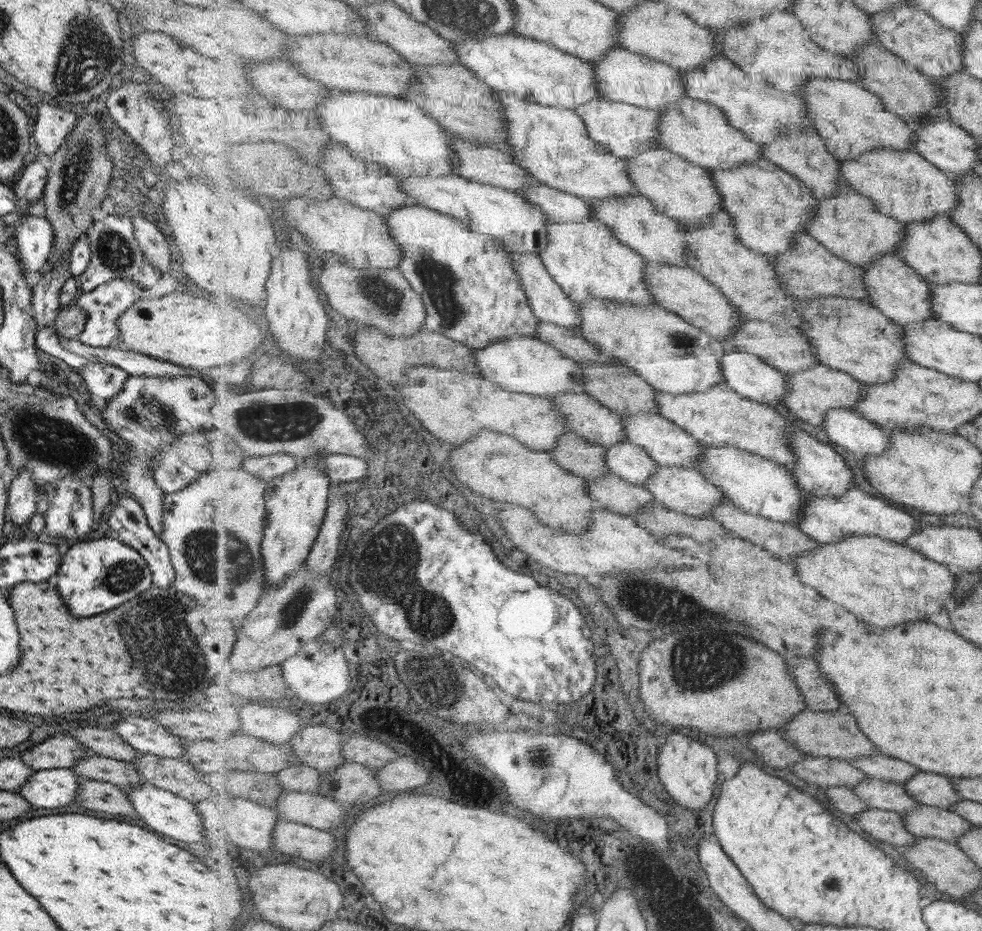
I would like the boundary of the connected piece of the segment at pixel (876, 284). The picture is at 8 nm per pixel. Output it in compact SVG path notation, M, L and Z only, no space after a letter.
M886 254L873 260L870 266L865 266L863 283L868 286L869 302L882 310L895 323L906 326L927 322L930 318L937 318L934 311L934 294L932 284L921 277L921 274L899 254Z

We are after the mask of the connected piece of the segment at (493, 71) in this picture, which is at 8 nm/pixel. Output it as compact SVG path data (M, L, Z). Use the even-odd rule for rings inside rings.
M516 33L493 37L476 35L469 41L456 42L456 49L460 54L459 65L469 68L495 91L522 95L529 102L576 110L602 96L593 63L548 42L525 38Z

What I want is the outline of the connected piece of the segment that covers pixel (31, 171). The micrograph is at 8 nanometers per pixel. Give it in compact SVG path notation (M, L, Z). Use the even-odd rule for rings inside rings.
M41 155L37 156L23 167L22 175L19 175L17 182L13 185L16 194L16 208L13 211L17 214L18 219L14 224L6 223L6 229L10 241L14 243L14 234L20 218L23 215L29 215L28 208L39 202L39 198L42 196L48 173L47 159Z

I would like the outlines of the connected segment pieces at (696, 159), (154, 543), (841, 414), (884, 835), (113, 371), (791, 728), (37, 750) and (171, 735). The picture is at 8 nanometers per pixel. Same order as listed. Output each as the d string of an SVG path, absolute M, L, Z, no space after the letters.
M687 96L673 108L661 111L661 114L660 148L675 152L708 170L732 170L746 162L757 162L764 158L763 144L753 142L745 132L735 128L720 106Z
M121 495L121 536L119 541L137 551L151 571L152 583L167 588L175 573L168 550L146 525L145 513L132 499Z
M837 408L830 410L822 424L828 438L843 448L848 449L858 456L865 457L871 454L883 454L892 448L890 432L879 426L875 421L863 418L854 409Z
M870 808L861 814L853 815L853 818L873 838L894 845L897 849L907 848L918 842L918 836L904 823L902 813Z
M103 361L85 363L79 370L88 392L97 404L105 404L123 386L128 374L118 366Z
M836 709L835 711L805 710L796 714L786 726L785 730L781 728L778 731L805 754L814 757L844 759L851 762L853 759L869 757L869 755L880 752L876 744L861 730L858 718L845 709Z
M55 734L17 754L31 771L53 770L54 768L69 769L81 757L91 756L86 746L74 740L69 734Z
M125 716L115 722L112 730L139 753L186 760L183 737L161 726L153 718Z

